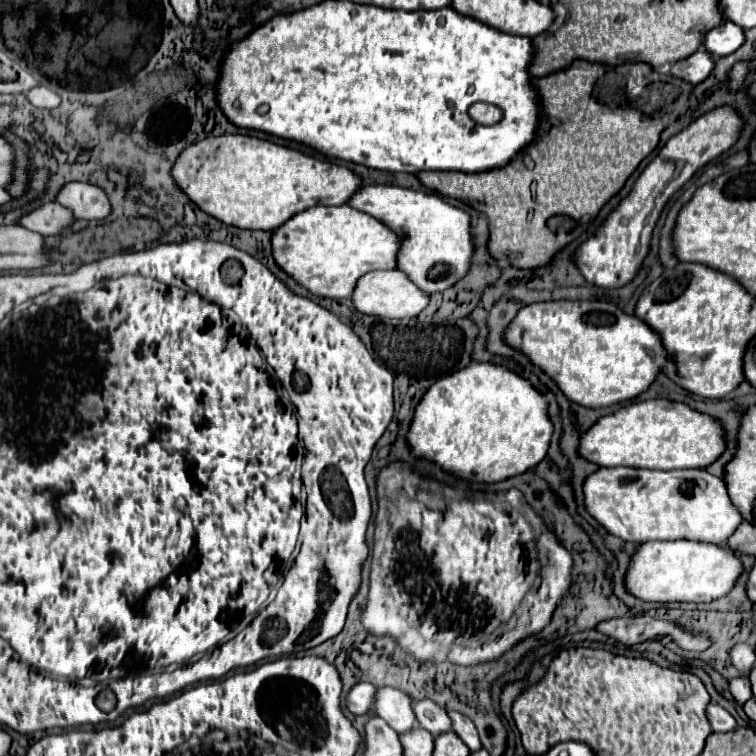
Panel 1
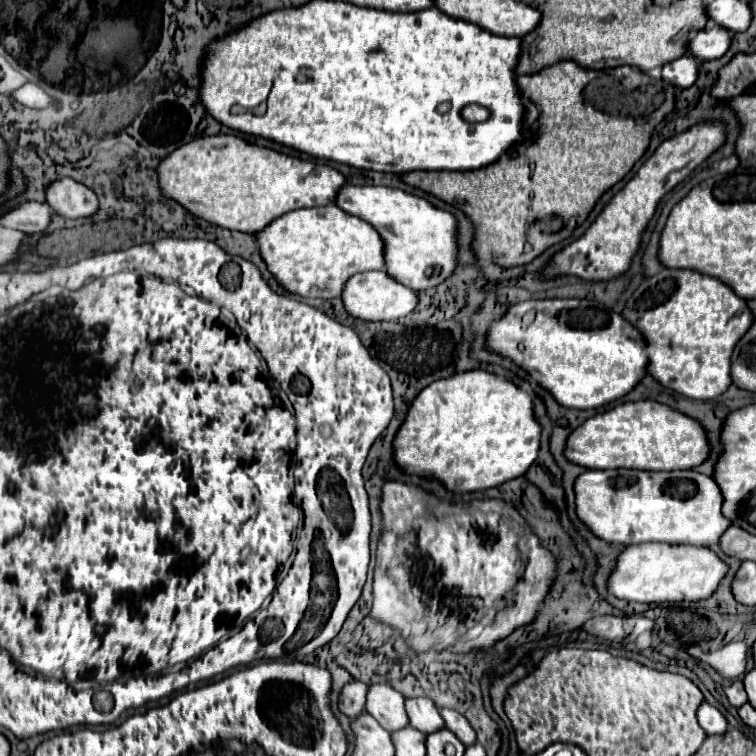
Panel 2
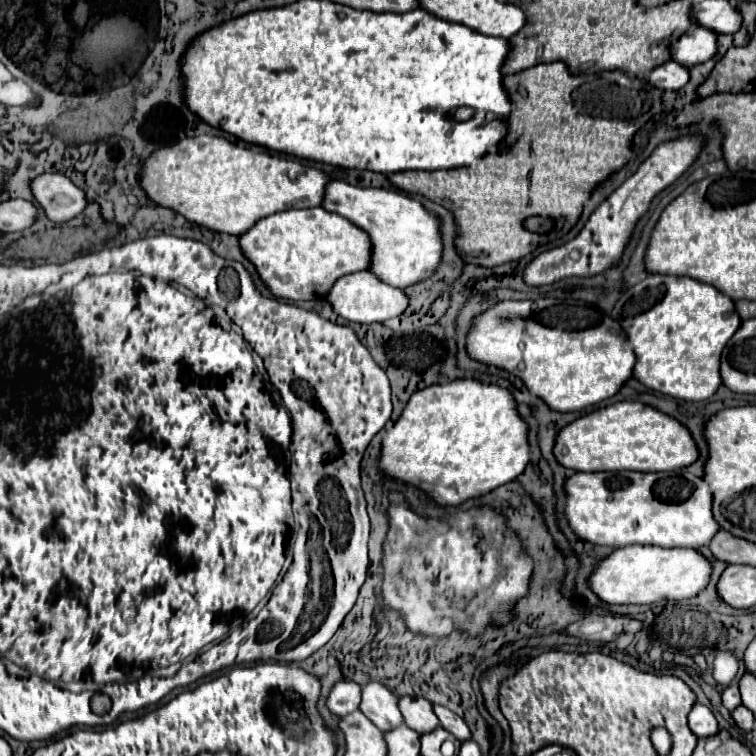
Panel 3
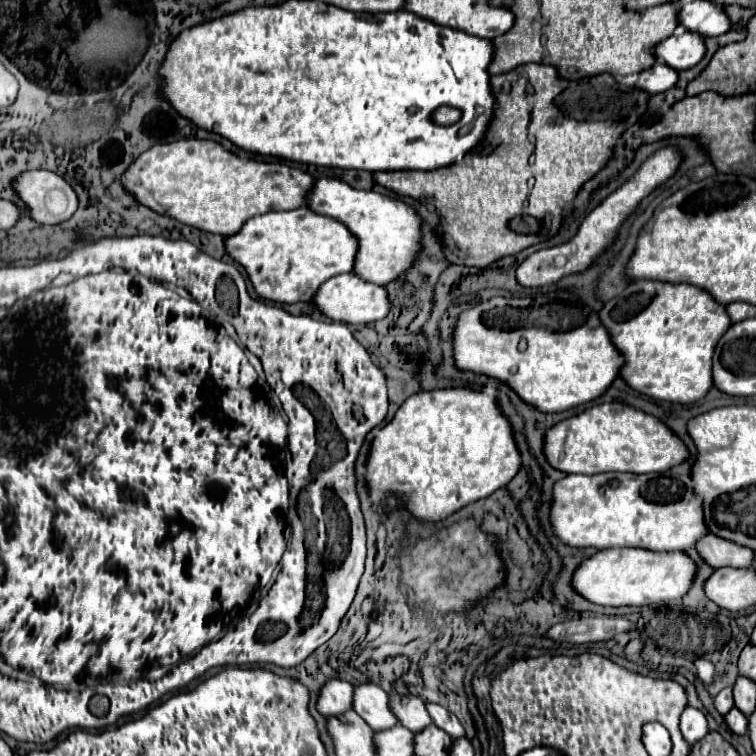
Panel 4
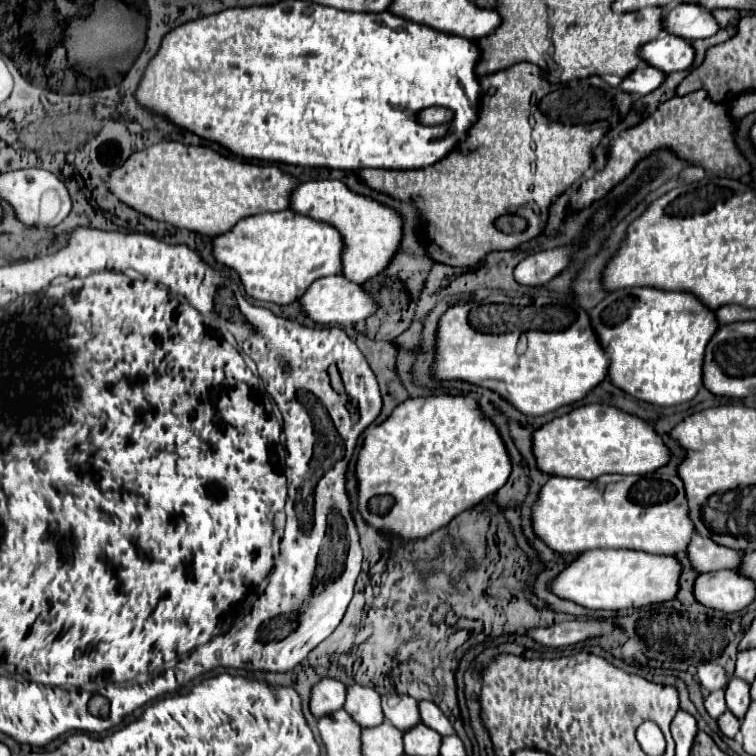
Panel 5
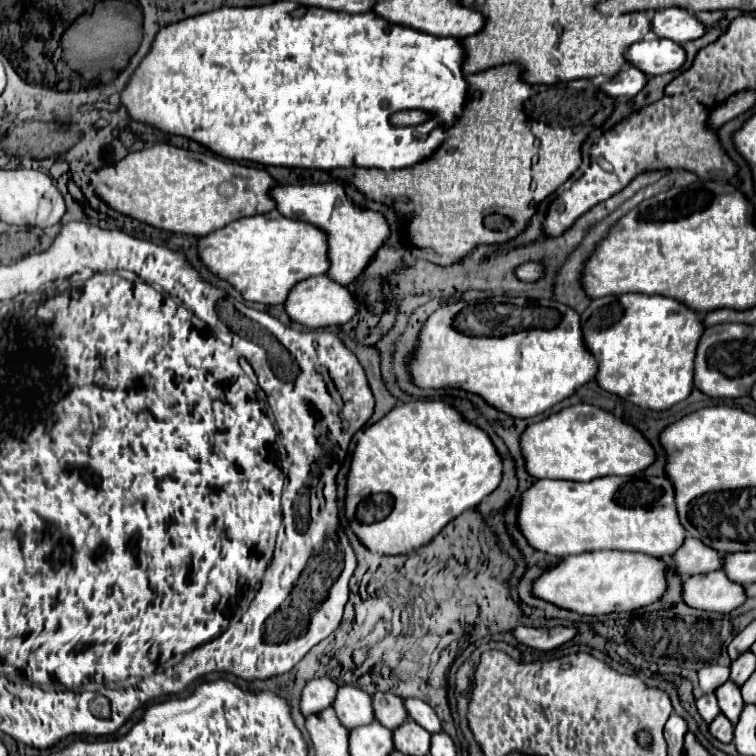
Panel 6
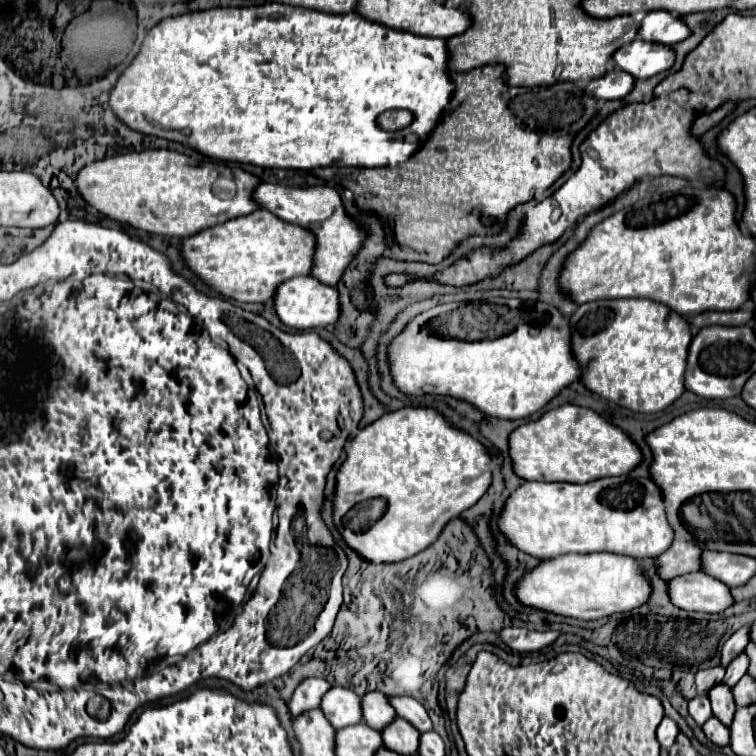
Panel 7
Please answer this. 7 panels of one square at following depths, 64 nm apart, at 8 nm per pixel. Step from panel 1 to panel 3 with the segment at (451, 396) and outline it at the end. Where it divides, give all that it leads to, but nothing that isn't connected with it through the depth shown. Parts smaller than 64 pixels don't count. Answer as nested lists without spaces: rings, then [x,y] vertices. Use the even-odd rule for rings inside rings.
[[[460,378],[446,384],[432,384],[412,394],[400,420],[382,440],[380,468],[384,474],[414,484],[434,496],[442,506],[458,506],[468,498],[482,496],[510,480],[516,480],[532,456],[528,424],[518,414],[514,394],[496,384],[484,384],[474,378]]]

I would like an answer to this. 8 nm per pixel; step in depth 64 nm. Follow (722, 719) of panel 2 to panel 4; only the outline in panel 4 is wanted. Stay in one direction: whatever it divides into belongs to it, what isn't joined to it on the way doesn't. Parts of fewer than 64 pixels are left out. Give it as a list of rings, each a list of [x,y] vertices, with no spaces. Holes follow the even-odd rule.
[[[686,708],[682,718],[680,718],[680,730],[684,734],[684,738],[688,740],[688,744],[696,744],[696,740],[702,740],[708,732],[710,732],[710,726],[708,726],[708,716],[704,710],[698,710],[698,708]]]

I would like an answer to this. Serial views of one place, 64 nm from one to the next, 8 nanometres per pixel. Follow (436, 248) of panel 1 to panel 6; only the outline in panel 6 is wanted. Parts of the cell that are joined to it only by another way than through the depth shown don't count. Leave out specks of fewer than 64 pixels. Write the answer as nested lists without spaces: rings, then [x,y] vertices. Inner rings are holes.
[[[338,182],[278,186],[272,190],[272,198],[276,200],[278,210],[284,216],[310,222],[328,234],[328,244],[330,244],[328,256],[332,260],[328,276],[340,284],[350,284],[358,280],[364,268],[368,268],[370,262],[376,258],[376,252],[386,244],[392,232],[384,214],[354,204],[346,196],[342,184]]]

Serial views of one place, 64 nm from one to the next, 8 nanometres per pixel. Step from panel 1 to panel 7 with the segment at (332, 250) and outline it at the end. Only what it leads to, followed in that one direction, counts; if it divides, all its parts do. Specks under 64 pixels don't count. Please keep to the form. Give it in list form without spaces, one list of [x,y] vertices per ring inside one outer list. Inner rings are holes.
[[[268,210],[228,220],[226,224],[202,230],[184,240],[186,264],[222,296],[238,302],[272,302],[272,292],[292,276],[306,276],[312,270],[316,236],[308,228],[288,224]]]

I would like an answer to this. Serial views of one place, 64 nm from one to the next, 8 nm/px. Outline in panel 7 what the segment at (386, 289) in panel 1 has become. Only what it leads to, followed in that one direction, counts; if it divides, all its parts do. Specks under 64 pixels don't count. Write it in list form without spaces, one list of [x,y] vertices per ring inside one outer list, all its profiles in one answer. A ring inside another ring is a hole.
[[[298,276],[288,282],[284,282],[274,298],[276,304],[276,314],[280,320],[290,326],[296,324],[300,330],[312,330],[312,328],[326,328],[330,324],[336,324],[342,314],[342,304],[340,304],[340,292],[336,286],[322,284],[320,280],[312,276]]]

